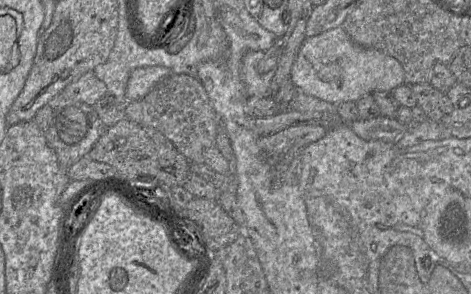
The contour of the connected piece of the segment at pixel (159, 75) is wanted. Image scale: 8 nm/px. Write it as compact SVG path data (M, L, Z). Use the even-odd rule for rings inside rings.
M150 66L134 69L126 86L126 102L134 102L145 97L159 82L172 74L164 66Z

